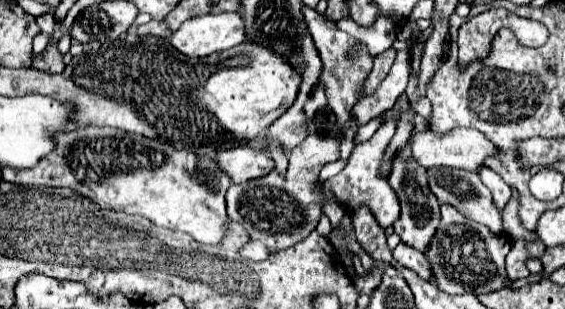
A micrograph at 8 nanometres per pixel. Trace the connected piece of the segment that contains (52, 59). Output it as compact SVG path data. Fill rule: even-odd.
M49 45L47 51L43 53L43 59L33 61L33 69L45 71L45 73L63 73L63 55L57 51L55 45Z

